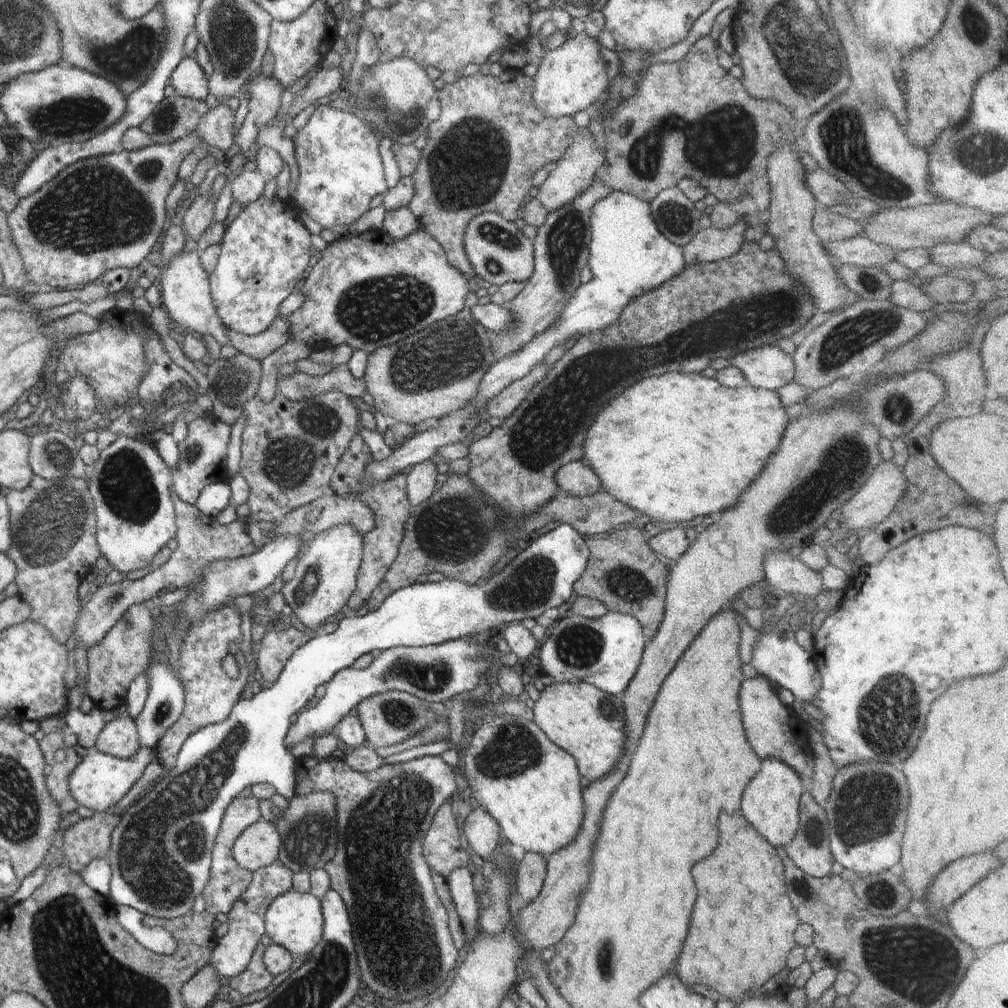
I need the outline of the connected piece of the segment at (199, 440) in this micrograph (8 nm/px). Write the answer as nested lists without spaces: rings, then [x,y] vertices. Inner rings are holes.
[[[213,415],[197,417],[188,424],[188,436],[177,444],[180,454],[178,464],[174,470],[171,470],[174,492],[183,502],[194,505],[204,486],[229,479],[225,459],[230,430],[229,426],[220,422]]]

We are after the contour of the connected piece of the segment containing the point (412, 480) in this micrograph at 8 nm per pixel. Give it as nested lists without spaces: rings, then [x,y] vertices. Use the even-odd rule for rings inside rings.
[[[438,460],[425,461],[417,463],[409,468],[406,473],[406,496],[408,504],[412,508],[419,506],[422,502],[432,497],[434,486],[437,483],[436,471]]]

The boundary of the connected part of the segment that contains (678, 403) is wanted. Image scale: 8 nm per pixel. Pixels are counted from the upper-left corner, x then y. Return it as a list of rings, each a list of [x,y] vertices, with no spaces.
[[[668,372],[644,378],[616,396],[614,414],[612,402],[600,410],[586,432],[582,460],[596,470],[602,489],[612,498],[632,506],[641,515],[649,515],[653,521],[684,523],[736,508],[740,496],[764,472],[771,454],[782,442],[788,422],[777,392],[749,384],[727,388],[700,373]]]

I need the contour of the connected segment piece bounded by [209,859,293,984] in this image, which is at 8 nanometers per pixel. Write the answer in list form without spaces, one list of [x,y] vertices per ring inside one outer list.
[[[277,859],[273,864],[262,868],[259,872],[255,872],[255,877],[249,890],[246,890],[236,903],[228,915],[228,931],[222,938],[216,938],[216,947],[210,954],[210,963],[212,970],[222,978],[223,984],[234,976],[238,976],[244,972],[250,963],[252,954],[256,946],[260,943],[260,939],[264,936],[264,912],[268,910],[270,902],[292,889],[292,872],[281,864]]]

